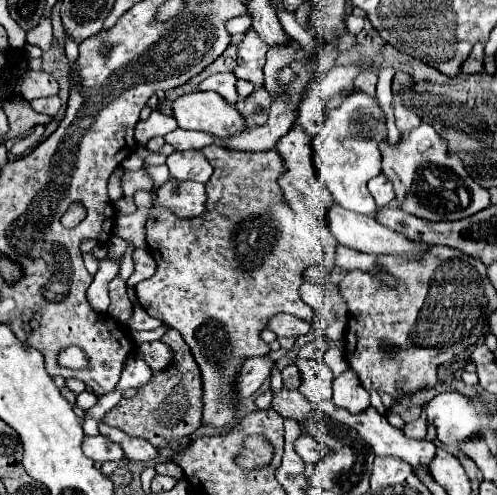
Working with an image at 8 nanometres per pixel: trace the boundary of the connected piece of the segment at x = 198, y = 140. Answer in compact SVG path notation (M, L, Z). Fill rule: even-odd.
M176 129L168 135L164 135L164 141L174 145L178 151L184 151L184 149L202 149L206 145L214 145L216 143L216 137L208 135L208 133L196 133L196 131L182 131L182 129Z

